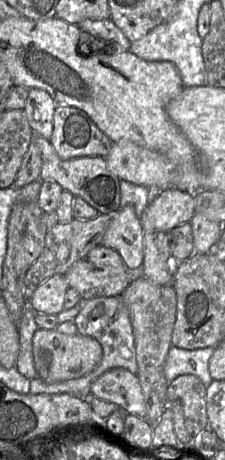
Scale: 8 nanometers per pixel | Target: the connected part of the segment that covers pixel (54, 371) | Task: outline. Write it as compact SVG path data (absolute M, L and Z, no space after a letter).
M38 328L32 339L32 353L38 378L58 382L81 378L93 371L100 364L103 351L101 344L92 337Z

